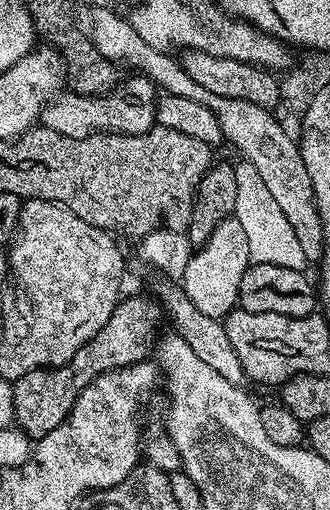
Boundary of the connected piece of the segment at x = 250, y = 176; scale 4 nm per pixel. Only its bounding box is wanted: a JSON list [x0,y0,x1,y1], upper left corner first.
[234,161,307,270]

